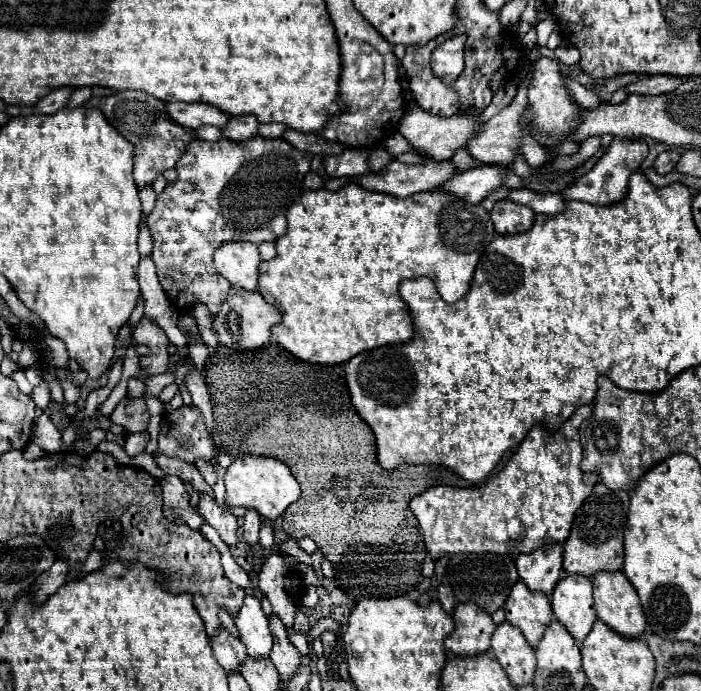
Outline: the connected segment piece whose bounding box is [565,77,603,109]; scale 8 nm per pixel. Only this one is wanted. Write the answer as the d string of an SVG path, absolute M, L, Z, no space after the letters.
M565 77L565 81L567 81L567 89L571 89L571 93L575 95L575 101L577 101L581 107L585 107L585 109L597 109L597 107L603 103L603 101L597 97L595 91L585 89L585 87L579 85L577 81L573 81L571 77Z

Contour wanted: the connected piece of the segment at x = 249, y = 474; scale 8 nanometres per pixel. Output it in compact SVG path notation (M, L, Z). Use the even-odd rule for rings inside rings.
M243 455L237 457L225 473L225 487L227 487L227 507L245 507L255 509L265 519L275 521L283 515L283 511L295 503L301 495L299 483L291 475L289 467L277 459L271 457L255 457L255 455Z

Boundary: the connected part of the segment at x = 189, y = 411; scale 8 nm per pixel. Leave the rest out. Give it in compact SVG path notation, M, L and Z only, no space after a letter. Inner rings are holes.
M179 407L173 413L163 415L159 431L159 447L155 455L177 457L187 463L195 459L213 457L213 439L205 429L203 415L197 407Z

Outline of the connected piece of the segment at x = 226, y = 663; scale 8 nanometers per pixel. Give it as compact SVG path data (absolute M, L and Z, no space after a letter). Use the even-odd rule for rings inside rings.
M219 629L219 633L211 639L211 647L219 665L227 673L239 673L239 667L243 665L241 661L247 661L249 657L245 645L239 639L235 639L227 629Z

